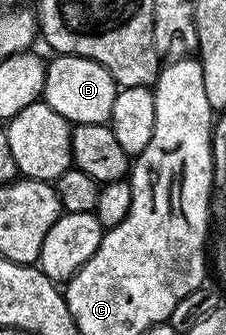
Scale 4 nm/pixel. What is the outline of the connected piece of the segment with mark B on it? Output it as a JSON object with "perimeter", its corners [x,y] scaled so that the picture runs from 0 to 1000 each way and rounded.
{"perimeter":[[[257,164],[208,191],[195,272],[181,299],[230,331],[283,343],[283,355],[327,373],[372,367],[473,370],[496,343],[496,307],[513,296],[527,257],[504,248],[504,227],[447,194],[385,170]]]}

